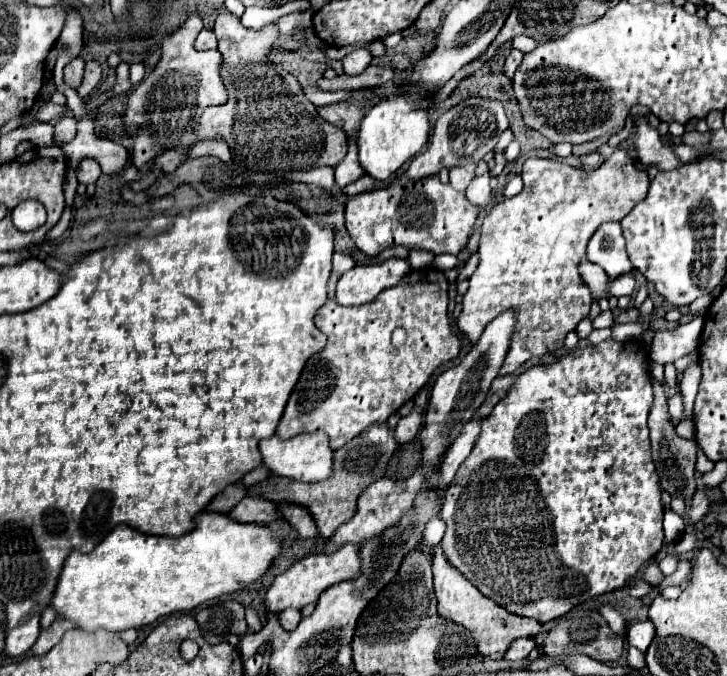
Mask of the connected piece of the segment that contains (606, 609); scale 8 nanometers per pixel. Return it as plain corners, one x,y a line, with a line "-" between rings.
603,606
603,608
601,608
601,614
609,618
607,622
609,622
609,626
613,628
613,632
619,632
619,630
623,628
623,624
625,624
625,622
623,622
623,616
621,616
617,610
613,610
611,606

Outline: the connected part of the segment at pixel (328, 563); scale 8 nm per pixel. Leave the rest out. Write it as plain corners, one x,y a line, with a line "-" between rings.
347,544
343,548
339,548
335,554
327,556
327,554
311,554
301,558
299,562
295,562
287,572
279,574
271,588
265,594
265,606
269,612
283,612
285,608
303,608
307,604
315,604
321,596
323,590
327,590
329,586
341,584
341,582
349,582
359,578
361,574
361,556
359,556
359,546
357,544

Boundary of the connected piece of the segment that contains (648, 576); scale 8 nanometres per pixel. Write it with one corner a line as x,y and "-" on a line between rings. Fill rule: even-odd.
652,561
650,564
651,565
646,568
643,574
643,579
650,583
652,586
658,586
661,584
664,576
660,571
656,561

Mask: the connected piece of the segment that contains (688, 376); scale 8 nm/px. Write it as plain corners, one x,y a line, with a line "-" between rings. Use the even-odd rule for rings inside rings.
693,362
683,372
683,378
679,382
679,390
683,394
683,404
685,404
685,418
693,416
693,400
695,400
695,394
697,394
699,380
701,380
701,368
697,366
697,362

